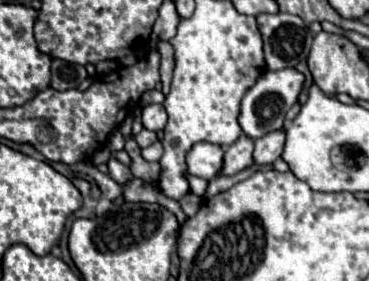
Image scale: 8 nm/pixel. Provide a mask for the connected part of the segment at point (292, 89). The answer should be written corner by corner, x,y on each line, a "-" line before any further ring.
280,69
280,71
266,71
254,87
248,89
248,93
242,99
242,111
240,111
240,127
242,131
258,139
266,135
268,131
276,131
284,125
284,115
288,109
298,101
298,95
304,89
304,75
298,69

